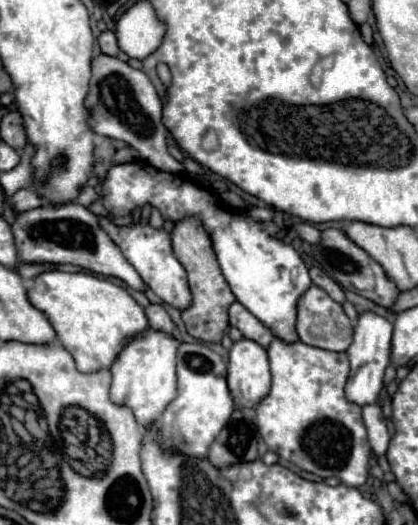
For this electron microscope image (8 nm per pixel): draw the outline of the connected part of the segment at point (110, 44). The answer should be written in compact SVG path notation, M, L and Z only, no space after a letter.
M104 31L100 37L98 37L98 43L100 43L100 49L104 55L112 55L116 57L118 55L118 41L116 41L116 35L112 31Z

